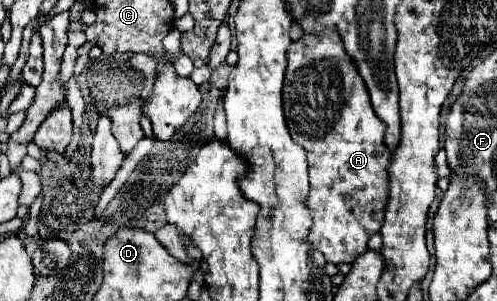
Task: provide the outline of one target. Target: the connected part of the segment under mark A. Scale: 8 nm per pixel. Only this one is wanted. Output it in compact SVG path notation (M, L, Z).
M330 30L326 36L304 34L292 42L288 50L288 68L284 78L284 114L294 142L302 144L308 156L310 192L306 208L312 216L312 228L308 234L310 246L314 246L326 262L354 262L358 254L366 252L368 238L382 228L382 214L386 212L386 166L390 166L390 154L384 144L386 124L374 114L370 96L354 60L346 54L338 30Z

